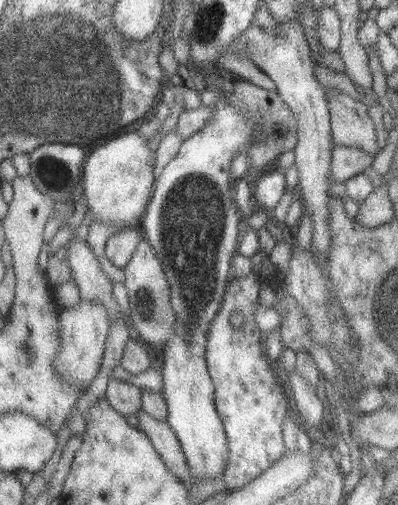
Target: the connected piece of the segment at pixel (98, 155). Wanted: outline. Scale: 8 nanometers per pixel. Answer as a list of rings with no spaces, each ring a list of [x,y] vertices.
[[[137,131],[123,134],[103,146],[88,148],[82,166],[80,196],[85,200],[87,211],[97,222],[115,222],[125,228],[137,225],[153,188],[153,152],[147,146],[147,138]]]

